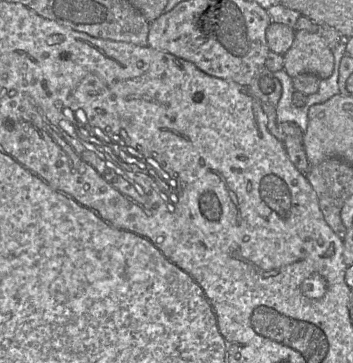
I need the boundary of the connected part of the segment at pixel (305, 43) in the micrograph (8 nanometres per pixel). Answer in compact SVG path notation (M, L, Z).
M296 31L291 48L283 56L284 70L292 78L314 74L320 79L327 79L334 71L333 50L320 33Z

